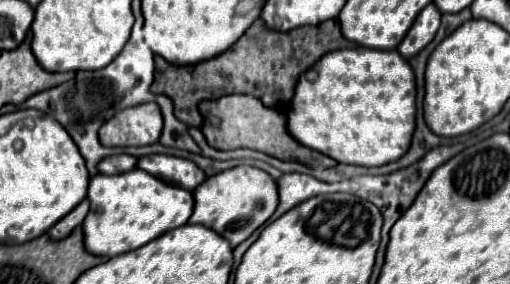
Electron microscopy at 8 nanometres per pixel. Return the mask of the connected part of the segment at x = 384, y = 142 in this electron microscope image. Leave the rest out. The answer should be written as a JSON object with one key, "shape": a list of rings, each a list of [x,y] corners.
{"shape":[[[356,47],[326,53],[324,57],[320,57],[320,61],[316,61],[316,65],[312,65],[312,69],[304,71],[294,89],[294,99],[286,117],[288,131],[304,147],[316,149],[336,159],[338,163],[372,167],[396,161],[408,151],[416,127],[414,113],[416,113],[416,85],[408,61],[404,61],[396,51]]]}

